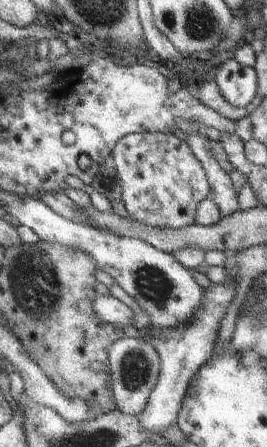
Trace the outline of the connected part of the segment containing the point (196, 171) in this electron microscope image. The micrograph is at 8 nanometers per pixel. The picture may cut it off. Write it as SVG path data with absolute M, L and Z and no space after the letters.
M128 134L115 146L112 170L122 184L123 202L135 220L155 228L187 228L195 225L197 208L213 192L203 163L187 141L173 134Z

